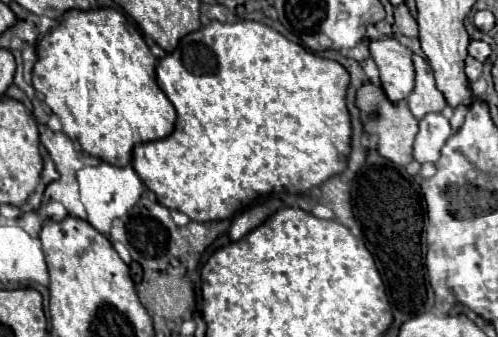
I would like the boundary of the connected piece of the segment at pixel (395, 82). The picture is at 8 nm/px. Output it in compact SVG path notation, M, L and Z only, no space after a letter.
M382 38L370 42L370 54L380 70L384 94L392 104L408 98L414 88L412 52L396 38Z

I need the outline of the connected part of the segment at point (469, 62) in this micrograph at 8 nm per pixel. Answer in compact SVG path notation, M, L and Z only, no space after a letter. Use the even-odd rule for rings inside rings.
M468 56L466 58L466 76L468 76L468 80L474 84L480 74L482 74L482 64L478 60L474 60L472 56Z

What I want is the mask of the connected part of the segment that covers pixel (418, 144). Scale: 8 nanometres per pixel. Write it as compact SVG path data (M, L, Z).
M426 114L418 122L420 130L414 140L414 160L438 162L444 142L452 136L452 128L442 114Z

